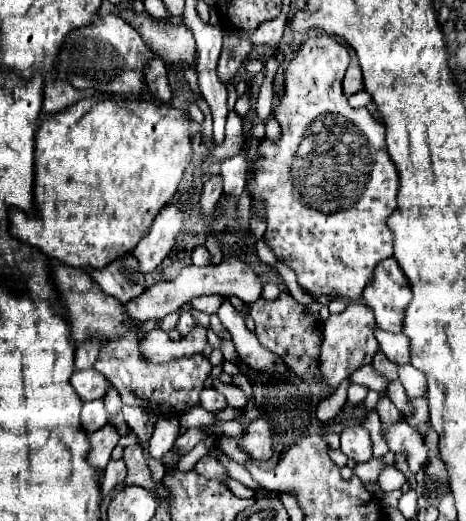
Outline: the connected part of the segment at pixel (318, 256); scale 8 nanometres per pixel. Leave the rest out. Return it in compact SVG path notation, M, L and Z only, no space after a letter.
M333 36L309 38L299 54L289 60L285 94L273 110L281 124L281 136L279 140L263 138L259 142L249 178L249 196L255 202L257 216L265 218L267 224L263 234L267 248L297 274L301 290L315 298L335 294L359 300L375 266L393 256L393 234L387 228L387 218L397 206L399 174L387 154L385 126L367 108L351 108L343 94L341 82L349 60L349 48Z

